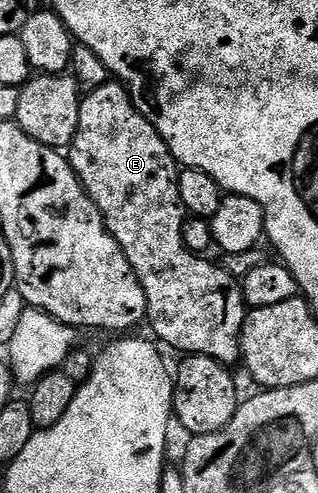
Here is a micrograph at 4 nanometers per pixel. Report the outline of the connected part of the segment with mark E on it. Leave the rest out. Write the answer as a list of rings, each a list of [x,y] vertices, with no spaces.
[[[108,80],[95,91],[82,95],[77,136],[69,147],[69,161],[79,177],[79,183],[87,189],[87,195],[103,213],[107,231],[115,237],[121,252],[139,278],[147,301],[146,321],[151,322],[151,330],[156,334],[154,337],[164,347],[167,345],[180,350],[180,355],[200,354],[228,368],[234,367],[234,362],[238,363],[241,358],[239,337],[249,309],[243,300],[240,279],[234,278],[218,261],[210,262],[210,257],[194,254],[185,248],[185,211],[179,195],[180,167],[157,128],[153,128],[153,124],[149,124],[149,120],[137,112],[131,94],[122,82]]]

